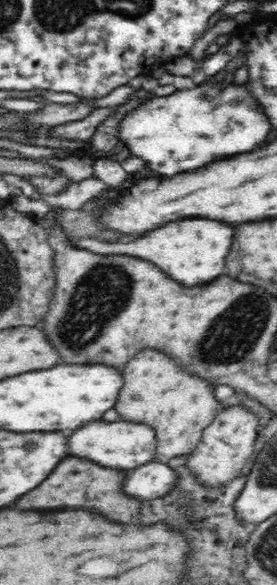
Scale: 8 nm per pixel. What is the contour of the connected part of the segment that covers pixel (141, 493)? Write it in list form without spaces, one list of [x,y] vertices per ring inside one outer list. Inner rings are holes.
[[[147,462],[135,470],[125,472],[123,490],[127,496],[153,500],[167,494],[174,487],[173,469],[161,462]]]

